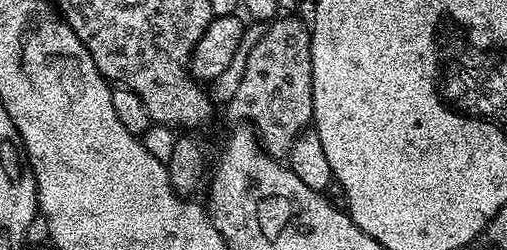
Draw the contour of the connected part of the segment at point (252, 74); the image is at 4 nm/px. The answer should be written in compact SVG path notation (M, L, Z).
M279 17L274 20L266 28L267 31L255 44L251 47L251 52L247 55L247 60L243 63L243 76L239 79L239 84L235 87L235 96L231 99L231 104L228 105L227 111L232 115L233 118L239 119L235 121L246 121L253 128L256 135L259 136L259 144L263 147L264 151L269 155L276 157L285 157L290 153L293 141L298 137L303 131L308 130L309 124L314 120L315 114L313 113L313 69L311 68L311 32L309 30L308 24L302 23L299 19L291 19L295 17Z

